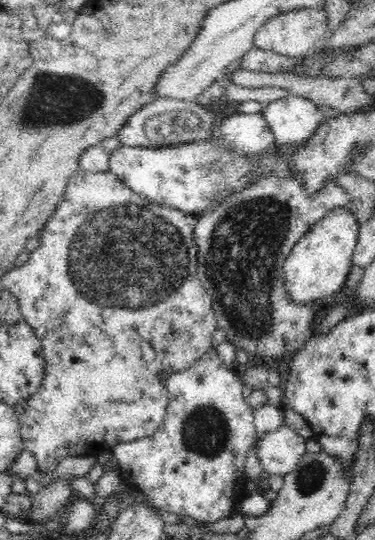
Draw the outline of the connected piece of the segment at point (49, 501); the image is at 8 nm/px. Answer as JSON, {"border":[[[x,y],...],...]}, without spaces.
{"border":[[[65,481],[52,482],[43,487],[32,497],[32,508],[29,510],[29,517],[34,522],[45,523],[56,517],[62,507],[72,497],[72,487]]]}

